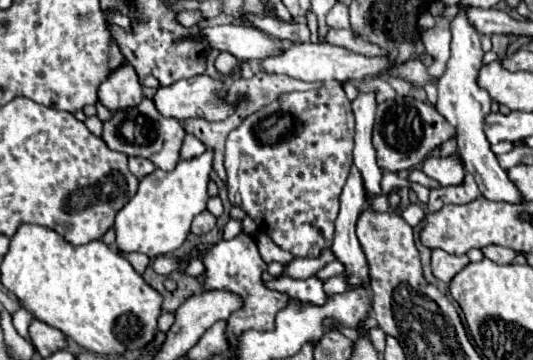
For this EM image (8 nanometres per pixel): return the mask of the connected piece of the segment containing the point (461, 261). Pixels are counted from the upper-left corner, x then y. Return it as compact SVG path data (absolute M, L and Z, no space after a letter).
M434 250L432 252L432 274L450 284L450 280L468 264L468 256L450 256L444 250Z

